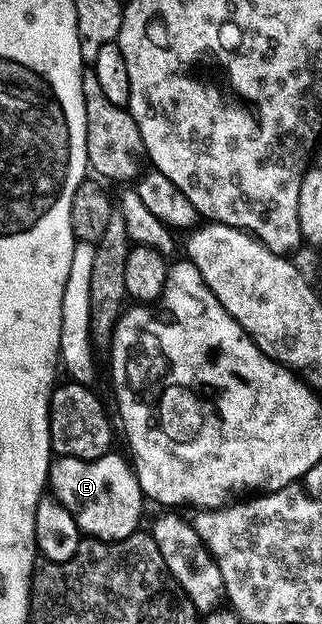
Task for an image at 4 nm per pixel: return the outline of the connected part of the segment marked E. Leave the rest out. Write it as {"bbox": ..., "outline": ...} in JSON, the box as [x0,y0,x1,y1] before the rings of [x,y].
{"bbox":[48,451,146,541],"outline":[[[109,451],[93,461],[56,457],[48,466],[48,485],[51,496],[55,497],[58,503],[62,503],[62,507],[66,507],[70,515],[74,515],[74,523],[85,538],[97,541],[121,541],[141,528],[140,512],[143,511],[144,505],[146,506],[146,498],[127,456],[119,457],[116,451]]]}

